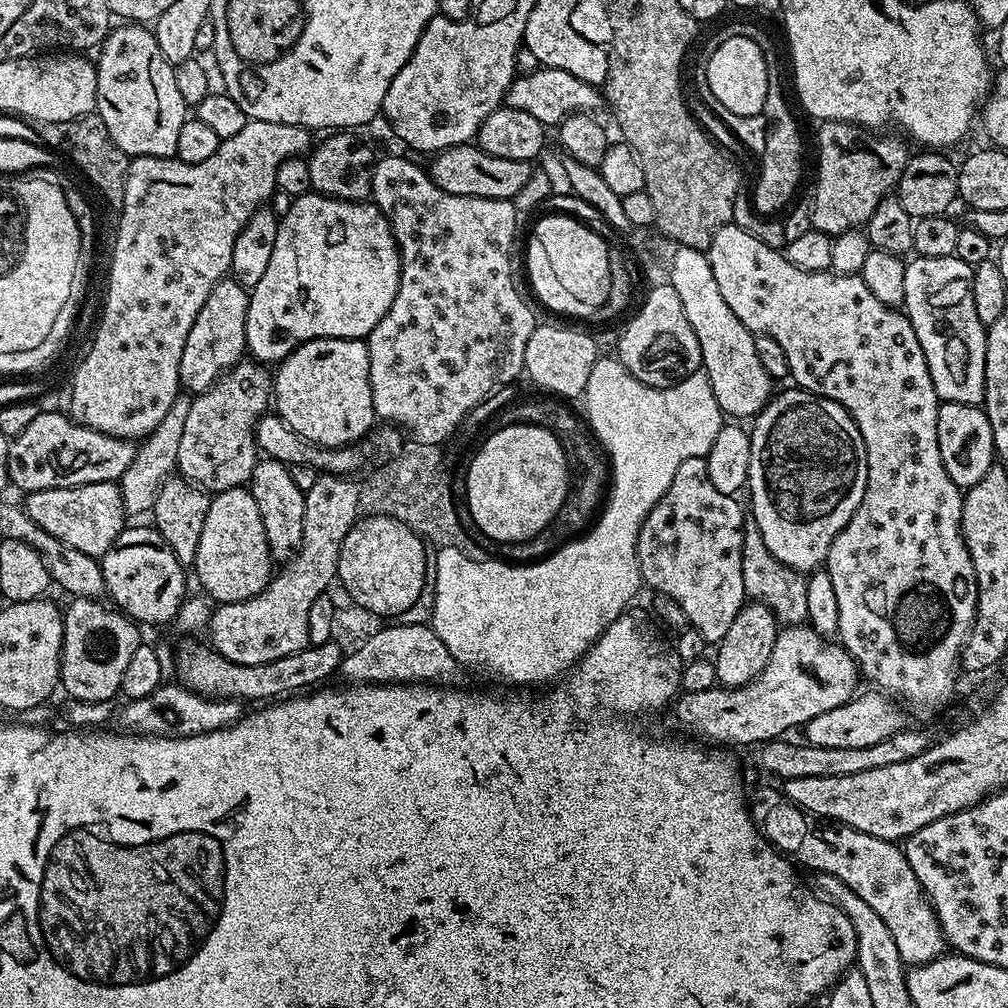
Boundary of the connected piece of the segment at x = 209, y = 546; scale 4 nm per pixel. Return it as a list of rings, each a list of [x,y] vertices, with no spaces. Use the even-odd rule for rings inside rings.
[[[247,487],[217,492],[209,499],[194,571],[216,604],[246,602],[269,587],[274,576],[274,561],[268,550],[262,514],[258,514],[258,502],[254,502]]]

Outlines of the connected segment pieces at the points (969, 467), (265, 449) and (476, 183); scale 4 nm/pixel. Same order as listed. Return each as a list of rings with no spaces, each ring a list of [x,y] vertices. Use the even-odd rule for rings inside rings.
[[[944,402],[941,403],[938,410],[938,450],[942,454],[942,466],[946,466],[946,474],[950,474],[950,478],[962,490],[973,488],[978,482],[982,482],[993,471],[992,460],[994,464],[994,457],[996,456],[996,447],[994,446],[994,434],[990,426],[990,418],[984,413],[983,407],[978,404],[963,404],[962,402]]]
[[[265,414],[257,420],[254,435],[257,449],[269,460],[277,460],[289,466],[309,464],[320,474],[351,477],[356,474],[352,472],[362,471],[367,464],[381,466],[398,456],[402,451],[399,431],[401,432],[401,429],[396,426],[376,426],[363,440],[355,444],[347,444],[341,448],[321,448],[320,445],[311,444],[298,435],[280,415]]]
[[[472,142],[435,153],[431,160],[432,165],[427,165],[426,171],[438,187],[446,190],[446,194],[470,198],[515,201],[522,186],[526,186],[526,182],[534,174],[533,165],[529,161],[498,158],[494,154],[486,154]]]

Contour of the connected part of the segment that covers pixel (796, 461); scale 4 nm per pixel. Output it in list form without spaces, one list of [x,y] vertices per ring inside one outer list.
[[[789,386],[785,392],[777,391],[769,400],[768,405],[761,410],[759,414],[751,421],[750,427],[750,470],[748,471],[748,482],[746,493],[752,499],[752,514],[750,516],[756,519],[756,528],[760,531],[760,536],[764,539],[764,548],[780,564],[785,564],[788,568],[793,568],[796,572],[811,573],[819,569],[827,561],[828,551],[836,535],[850,522],[854,510],[862,502],[862,494],[866,490],[866,478],[868,477],[868,467],[866,466],[866,450],[862,442],[862,434],[850,418],[850,414],[838,402],[834,402],[825,396],[816,396],[813,392],[806,392],[803,388]]]

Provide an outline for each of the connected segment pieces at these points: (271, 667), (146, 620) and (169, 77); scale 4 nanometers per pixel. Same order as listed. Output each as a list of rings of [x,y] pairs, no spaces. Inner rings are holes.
[[[334,641],[324,644],[309,646],[299,653],[275,662],[262,662],[258,666],[242,666],[222,658],[207,643],[188,644],[176,652],[176,676],[183,687],[199,696],[207,696],[210,700],[260,700],[256,702],[272,702],[277,698],[294,694],[324,681],[339,671],[344,653]],[[310,686],[309,688],[306,688]]]
[[[125,527],[120,537],[117,538],[114,547],[107,554],[99,557],[99,562],[105,593],[109,597],[112,595],[113,601],[111,600],[111,603],[123,612],[129,620],[137,625],[145,626],[144,624],[172,624],[177,619],[179,608],[186,599],[186,592],[184,592],[186,568],[185,565],[178,562],[178,558],[174,558],[174,550],[170,550],[170,546],[166,546],[162,534],[156,531],[155,527]]]
[[[124,22],[113,27],[98,48],[95,115],[106,126],[110,138],[129,158],[175,157],[178,133],[186,119],[186,105],[174,82],[175,67],[158,50],[158,42],[147,27]]]

